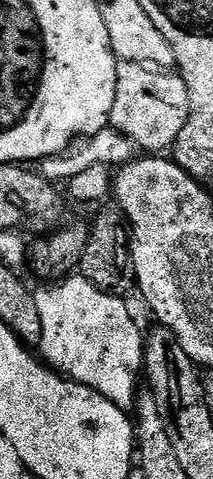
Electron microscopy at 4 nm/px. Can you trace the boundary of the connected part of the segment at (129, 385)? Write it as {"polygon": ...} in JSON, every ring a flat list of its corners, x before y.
{"polygon":[[68,276,43,284,34,295,41,316,41,340,37,350,42,361,72,382,96,390,117,408,134,411,137,401,135,373,144,369,145,334,139,331,122,297,98,290,82,276]]}

